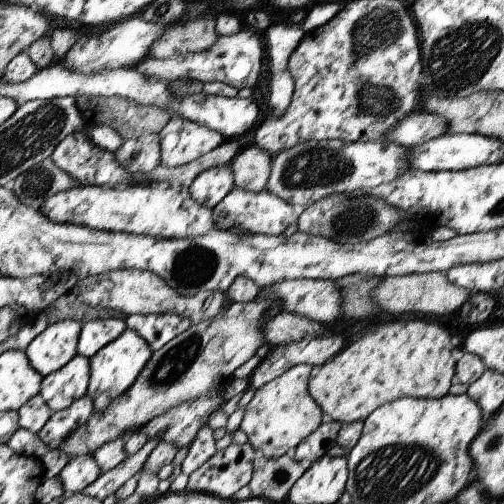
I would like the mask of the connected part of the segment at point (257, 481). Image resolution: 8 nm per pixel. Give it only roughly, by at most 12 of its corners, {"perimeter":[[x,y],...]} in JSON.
{"perimeter":[[257,454],[252,498],[282,502],[306,472],[288,455]]}

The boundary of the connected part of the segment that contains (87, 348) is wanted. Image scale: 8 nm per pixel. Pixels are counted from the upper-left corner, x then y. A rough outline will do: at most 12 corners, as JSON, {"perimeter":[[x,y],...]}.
{"perimeter":[[94,319],[82,325],[78,355],[90,358],[114,342],[127,323]]}

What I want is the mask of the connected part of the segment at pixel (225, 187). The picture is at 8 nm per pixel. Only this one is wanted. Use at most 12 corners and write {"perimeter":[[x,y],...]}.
{"perimeter":[[229,164],[198,174],[188,190],[213,210],[234,190]]}

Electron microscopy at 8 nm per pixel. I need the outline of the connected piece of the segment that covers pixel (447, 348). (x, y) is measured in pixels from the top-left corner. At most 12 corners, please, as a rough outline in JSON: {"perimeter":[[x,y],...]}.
{"perimeter":[[392,321],[341,350],[308,392],[333,421],[455,382],[458,341]]}

